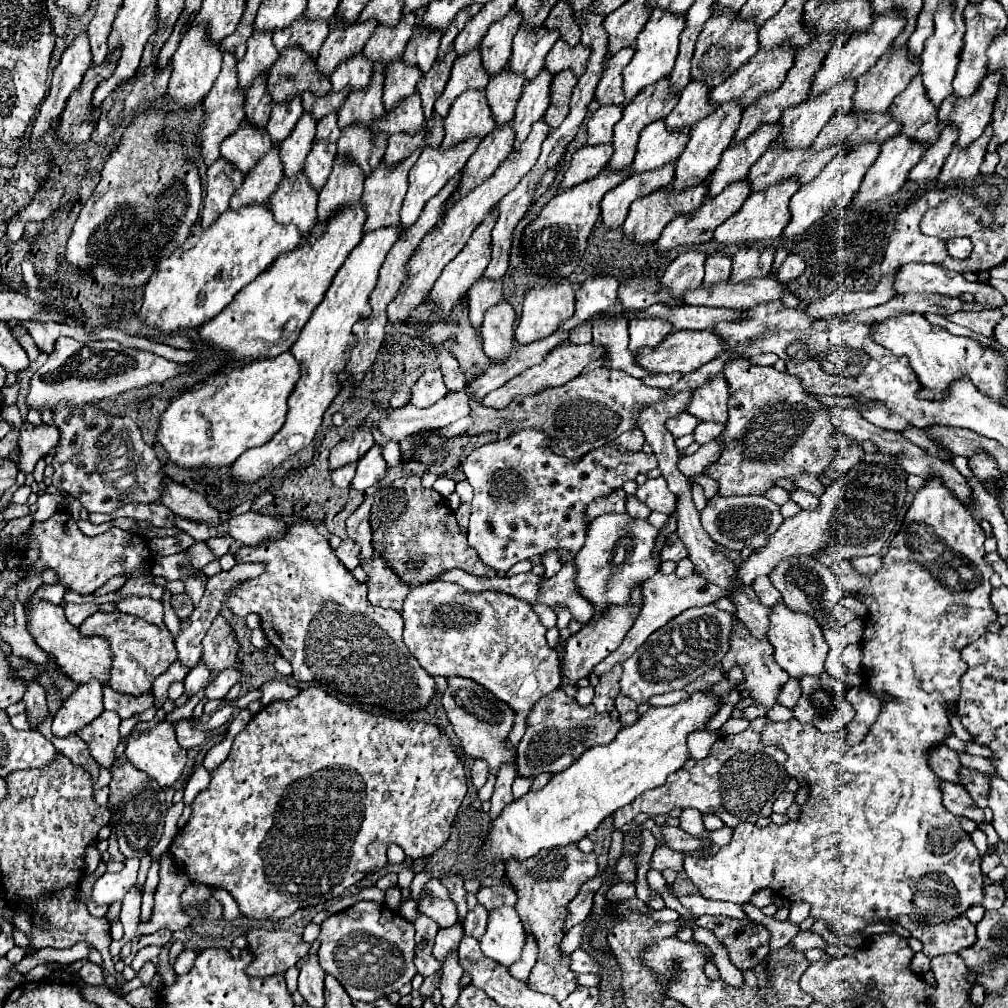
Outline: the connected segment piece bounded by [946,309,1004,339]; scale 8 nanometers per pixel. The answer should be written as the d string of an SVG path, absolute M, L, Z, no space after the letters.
M988 309L988 311L956 311L946 315L948 321L954 321L958 325L964 325L968 329L972 329L974 333L980 333L984 337L994 337L994 327L998 325L998 321L1002 319L1002 311L1000 309Z

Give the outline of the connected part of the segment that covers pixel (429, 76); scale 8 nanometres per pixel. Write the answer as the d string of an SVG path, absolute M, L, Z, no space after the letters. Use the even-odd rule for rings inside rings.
M450 49L440 63L434 63L432 69L422 75L420 83L416 85L416 91L420 93L423 113L426 119L431 118L433 114L434 104L436 99L442 95L444 87L446 87L446 81L450 77L454 61L456 61L456 53Z

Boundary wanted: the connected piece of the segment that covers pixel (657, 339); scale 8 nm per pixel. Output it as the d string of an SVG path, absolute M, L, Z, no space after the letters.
M634 319L630 323L630 351L636 355L640 349L658 347L674 327L668 321L660 319Z

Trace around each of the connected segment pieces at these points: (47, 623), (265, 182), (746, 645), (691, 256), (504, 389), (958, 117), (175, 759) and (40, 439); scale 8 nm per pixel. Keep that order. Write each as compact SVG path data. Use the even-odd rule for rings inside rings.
M32 597L30 607L32 607L32 613L28 615L28 631L32 633L36 645L42 651L54 655L58 667L64 673L68 673L68 677L72 677L76 683L88 683L92 679L98 679L102 685L106 685L110 679L112 661L114 661L108 639L98 635L90 635L90 637L82 635L78 627L68 623L64 609L60 605L52 605L48 601L40 601Z
M274 147L254 169L248 179L244 179L242 187L232 195L230 208L238 211L242 206L258 203L258 205L270 205L272 193L276 193L276 187L282 183L282 167L280 157L276 155L278 147Z
M738 623L736 631L732 631L732 645L728 655L722 659L722 667L724 671L730 671L732 667L740 667L744 673L744 681L740 683L742 691L750 693L750 699L754 699L754 705L760 705L764 709L772 709L778 703L780 691L784 687L784 683L790 679L788 673L784 669L778 667L778 663L774 661L774 647L768 643L768 639L756 639L750 635L750 631Z
M686 251L678 255L668 265L664 277L660 279L662 287L670 289L672 297L684 303L684 293L698 289L704 279L704 261L706 261L706 255L698 251Z
M588 343L588 345L584 345L584 347L580 347L580 345L562 347L562 345L560 345L560 347L556 347L554 351L550 351L548 357L546 357L540 365L534 365L534 367L522 371L520 375L516 375L514 379L510 379L510 381L508 381L506 385L502 385L500 389L490 391L480 403L486 405L486 407L492 407L492 409L504 409L504 407L508 407L518 395L538 395L540 391L546 391L546 389L550 389L550 387L560 387L560 385L568 383L570 379L578 377L578 375L582 373L582 369L584 369L586 365L590 365L592 361L596 361L600 355L602 355L600 347L594 347L592 343Z
M986 75L984 83L980 85L980 91L972 95L972 99L954 99L948 97L944 103L950 107L946 109L942 105L942 111L946 111L944 119L958 129L956 145L960 149L966 149L970 143L974 143L990 123L990 115L994 109L994 101L998 97L1000 87L1000 75Z
M170 723L142 733L138 739L126 739L128 761L158 781L160 787L170 787L182 777L182 769L188 761L186 749L180 747Z
M40 425L40 427L22 427L20 443L18 443L18 461L16 467L30 475L36 463L46 457L58 443L60 431L54 425Z

